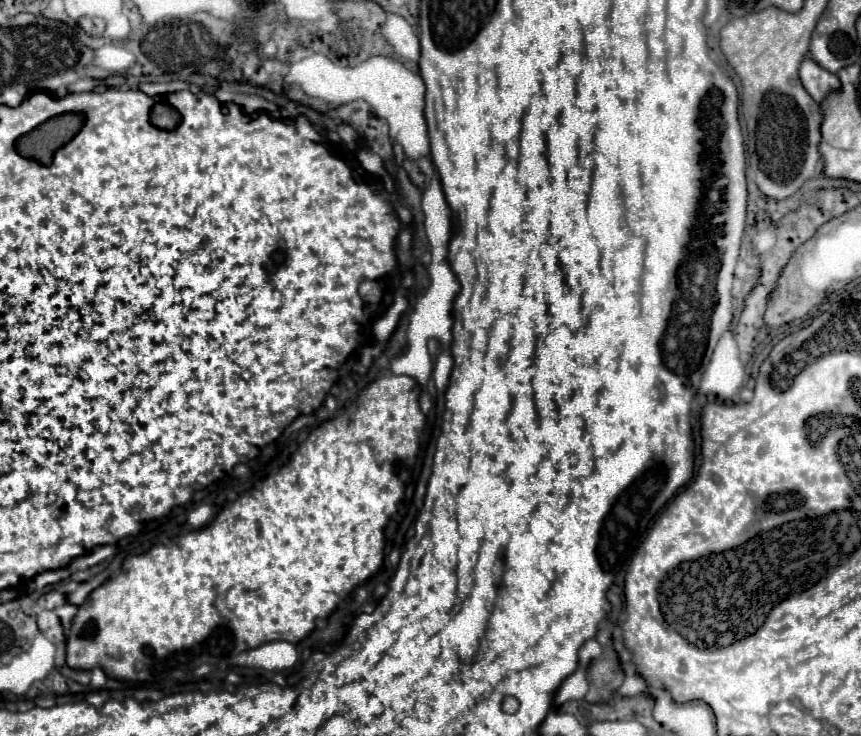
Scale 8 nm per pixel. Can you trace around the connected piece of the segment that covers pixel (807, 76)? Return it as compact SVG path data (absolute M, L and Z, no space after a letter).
M809 56L801 62L799 76L801 76L803 88L809 92L809 96L811 96L817 104L821 104L831 90L839 90L839 88L841 88L839 78L837 78L835 74L827 72L825 68L821 68L819 64L815 64Z

